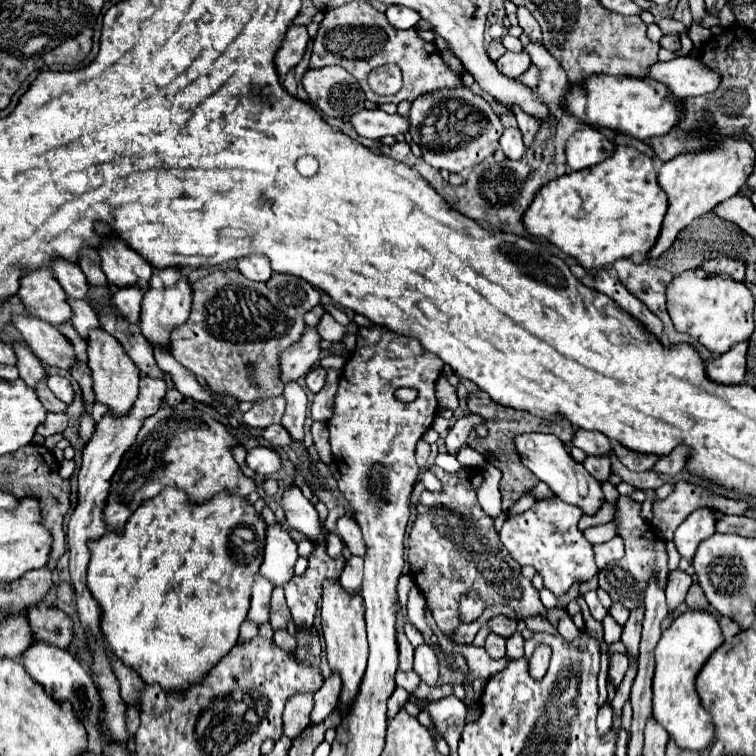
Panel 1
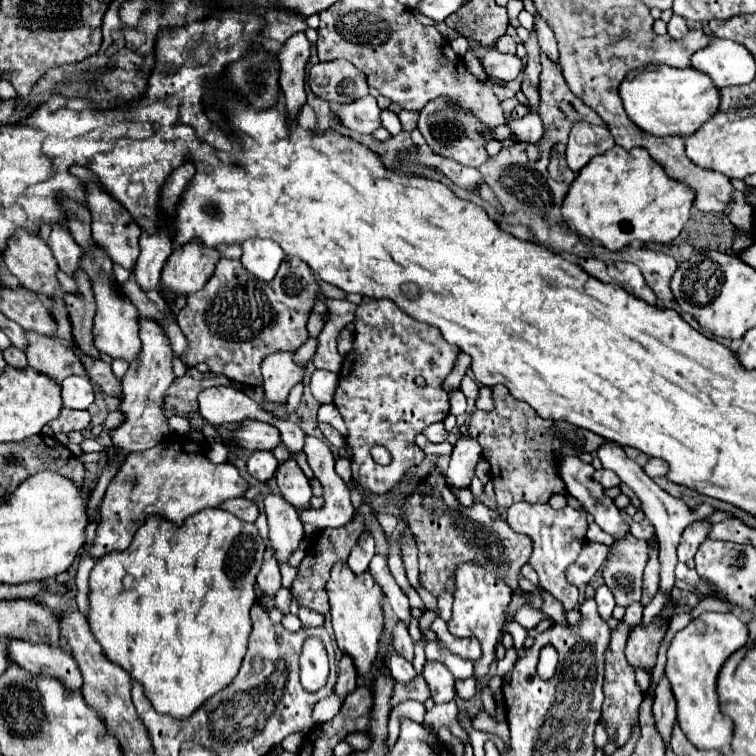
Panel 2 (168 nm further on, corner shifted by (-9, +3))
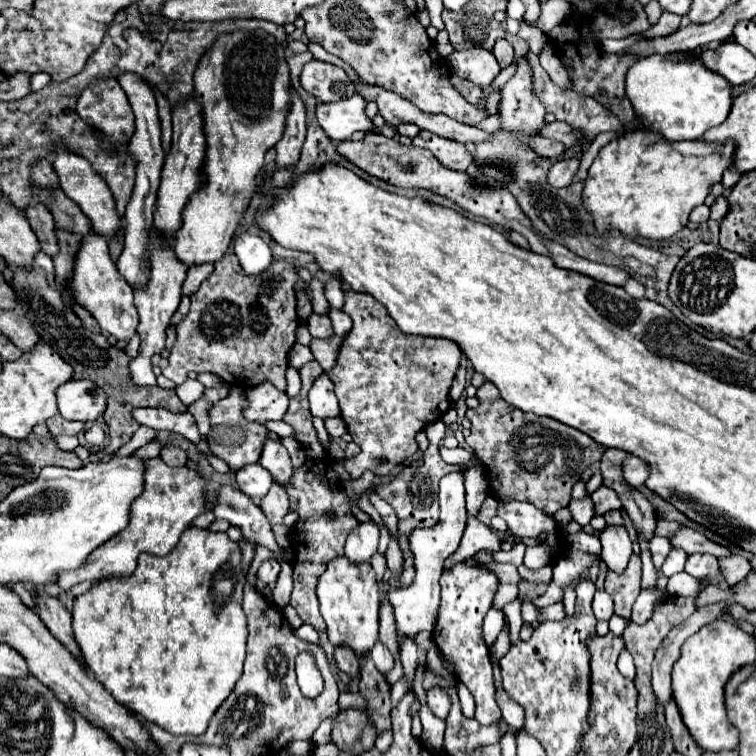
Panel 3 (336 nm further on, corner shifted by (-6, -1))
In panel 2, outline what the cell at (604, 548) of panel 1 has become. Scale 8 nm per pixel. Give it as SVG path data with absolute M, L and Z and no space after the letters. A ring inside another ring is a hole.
M586 543L578 555L578 559L566 569L568 583L580 587L586 585L588 579L594 577L594 573L606 563L608 557L608 545L600 543Z

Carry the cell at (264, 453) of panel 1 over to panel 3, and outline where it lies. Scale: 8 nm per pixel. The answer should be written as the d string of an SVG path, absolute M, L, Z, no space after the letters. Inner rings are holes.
M251 463L251 465L245 465L243 469L237 471L237 485L245 495L259 501L273 485L273 477L259 463Z

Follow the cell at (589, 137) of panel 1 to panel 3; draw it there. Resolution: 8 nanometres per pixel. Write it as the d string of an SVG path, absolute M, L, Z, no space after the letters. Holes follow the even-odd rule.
M579 157L561 159L561 161L557 161L557 163L551 167L547 181L549 181L549 185L553 185L553 187L567 187L567 185L571 185L577 169L579 169Z

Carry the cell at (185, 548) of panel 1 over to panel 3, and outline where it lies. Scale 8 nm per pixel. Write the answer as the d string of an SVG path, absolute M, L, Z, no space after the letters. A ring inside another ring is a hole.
M187 527L181 535L177 547L163 555L155 557L151 553L141 553L137 561L137 569L127 577L107 577L103 581L97 581L91 585L91 589L79 597L75 597L73 605L73 633L75 639L83 651L87 667L97 675L97 679L103 683L103 687L125 707L135 711L137 715L145 717L147 721L153 721L155 725L163 727L165 731L173 735L201 735L207 729L209 719L217 711L217 707L227 699L227 695L233 691L235 683L241 677L243 671L243 659L245 659L245 641L247 641L247 623L245 613L241 607L243 599L243 587L245 587L245 571L241 563L241 549L239 543L231 541L227 533L215 533L209 529L199 527Z

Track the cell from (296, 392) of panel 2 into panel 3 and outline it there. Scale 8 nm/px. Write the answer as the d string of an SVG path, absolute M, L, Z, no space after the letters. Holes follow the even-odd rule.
M289 367L286 371L286 394L289 397L297 397L297 393L299 393L299 389L301 389L301 379L299 379L299 371L297 369L293 369L293 367Z

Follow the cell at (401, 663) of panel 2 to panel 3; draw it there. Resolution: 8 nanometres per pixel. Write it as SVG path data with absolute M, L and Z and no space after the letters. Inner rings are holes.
M377 643L373 649L371 649L371 657L375 661L375 667L387 675L391 669L393 669L393 655L389 653L389 649L383 645L383 643Z

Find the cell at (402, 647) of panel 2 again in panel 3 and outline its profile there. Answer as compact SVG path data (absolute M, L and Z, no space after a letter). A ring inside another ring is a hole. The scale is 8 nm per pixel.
M383 601L383 603L381 603L379 623L381 623L379 641L381 641L391 653L395 653L395 649L399 649L399 643L397 643L397 633L395 633L395 617L391 617L391 605L389 605L389 601Z

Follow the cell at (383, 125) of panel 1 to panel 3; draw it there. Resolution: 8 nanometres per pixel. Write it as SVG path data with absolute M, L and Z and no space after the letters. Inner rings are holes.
M359 93L337 103L319 103L319 125L333 141L351 139L355 131L369 131L373 127L371 119L365 115L365 105L367 101Z

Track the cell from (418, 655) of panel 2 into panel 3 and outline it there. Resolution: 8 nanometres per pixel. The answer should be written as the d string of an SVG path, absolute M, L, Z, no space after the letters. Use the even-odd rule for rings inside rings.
M402 677L397 683L391 687L391 702L392 707L396 707L399 701L403 698L406 693L407 681Z

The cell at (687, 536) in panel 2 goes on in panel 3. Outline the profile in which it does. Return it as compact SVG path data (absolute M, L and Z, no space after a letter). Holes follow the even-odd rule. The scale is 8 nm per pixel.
M671 549L671 553L669 553L667 561L665 561L665 563L663 563L663 567L661 567L663 575L671 577L671 575L675 575L675 573L683 571L685 561L687 561L687 553L683 553L683 549Z

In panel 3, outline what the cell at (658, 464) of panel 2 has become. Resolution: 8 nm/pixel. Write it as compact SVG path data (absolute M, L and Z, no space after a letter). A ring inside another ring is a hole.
M629 455L623 463L623 477L627 483L639 487L647 481L647 477L651 475L651 469L647 469L647 463L641 457Z

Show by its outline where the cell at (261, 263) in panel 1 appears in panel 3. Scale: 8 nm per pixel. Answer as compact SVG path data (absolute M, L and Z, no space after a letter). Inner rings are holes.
M249 231L235 237L233 249L235 249L235 255L239 257L239 263L247 275L263 273L273 261L269 243L265 243L259 235L249 233Z

